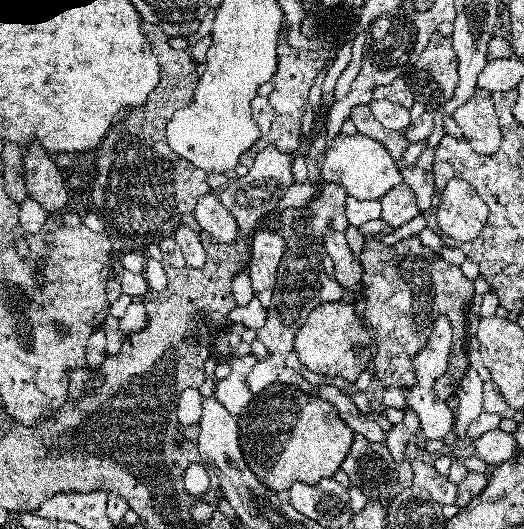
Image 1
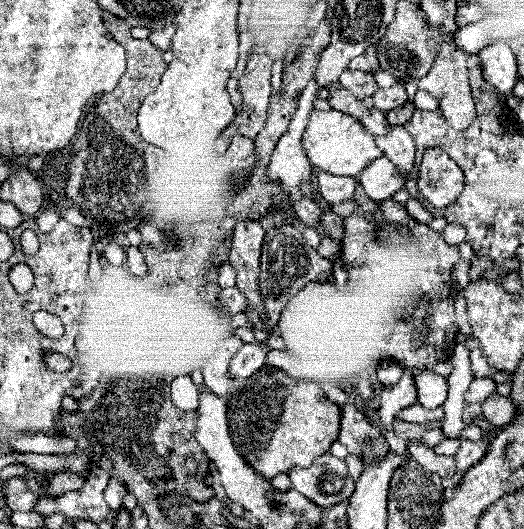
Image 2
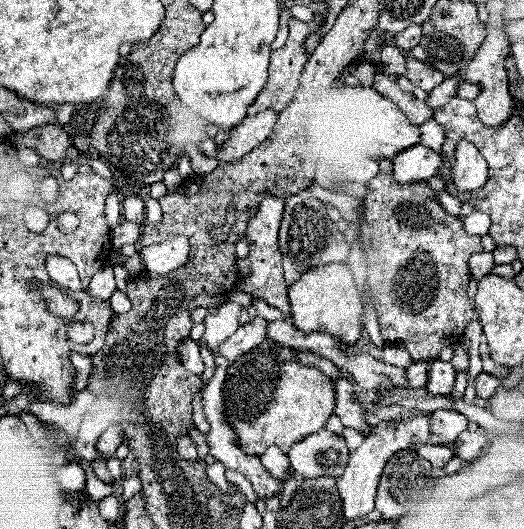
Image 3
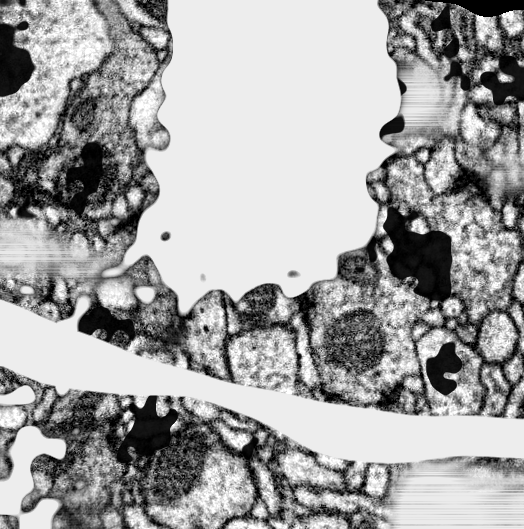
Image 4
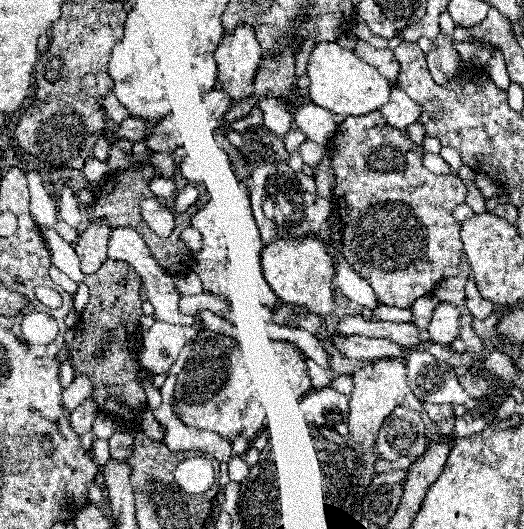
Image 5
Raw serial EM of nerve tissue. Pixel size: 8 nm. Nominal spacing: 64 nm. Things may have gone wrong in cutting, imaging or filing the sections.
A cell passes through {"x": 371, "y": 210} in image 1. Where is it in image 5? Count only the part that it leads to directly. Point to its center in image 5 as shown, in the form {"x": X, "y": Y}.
{"x": 316, "y": 122}

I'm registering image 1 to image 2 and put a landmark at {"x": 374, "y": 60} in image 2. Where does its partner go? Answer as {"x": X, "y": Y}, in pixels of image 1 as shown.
{"x": 405, "y": 87}

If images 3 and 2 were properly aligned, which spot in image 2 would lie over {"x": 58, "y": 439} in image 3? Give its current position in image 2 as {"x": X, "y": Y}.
{"x": 65, "y": 493}

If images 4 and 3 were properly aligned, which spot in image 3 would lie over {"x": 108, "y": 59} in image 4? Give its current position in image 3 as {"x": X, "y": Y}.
{"x": 153, "y": 24}

